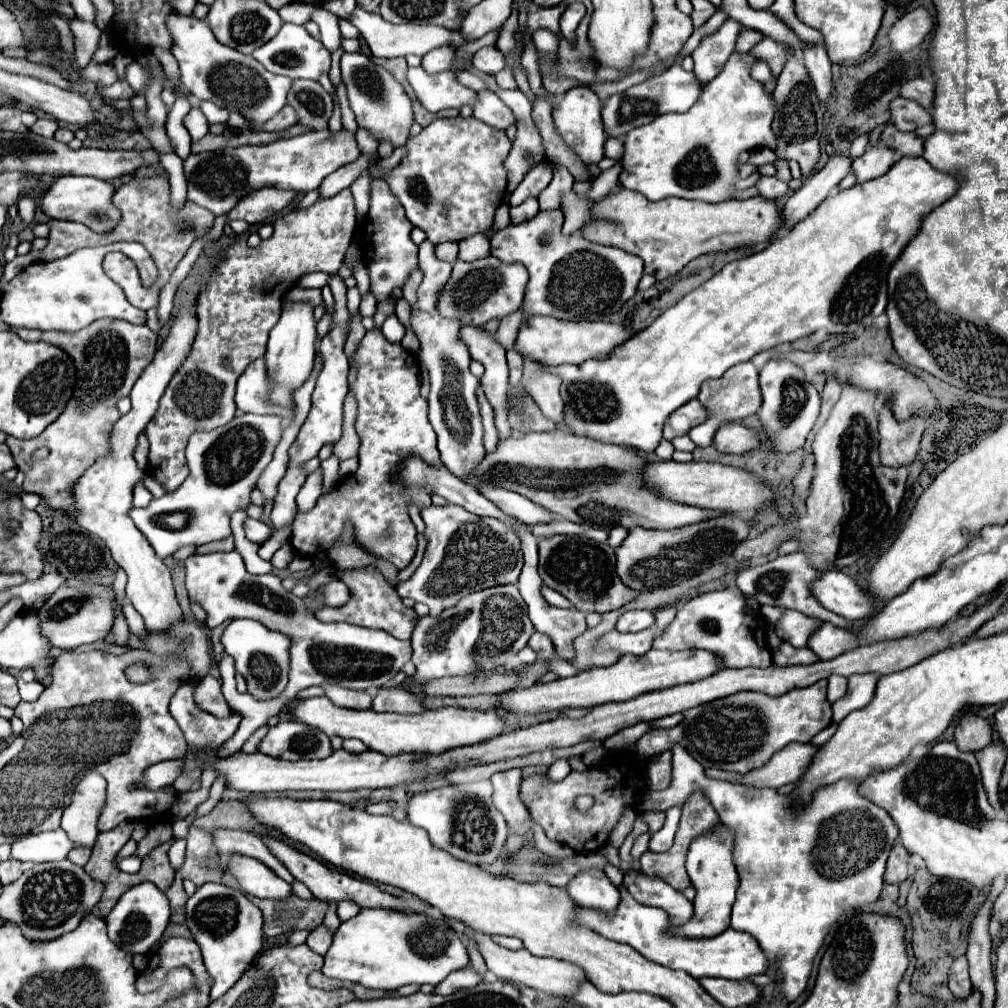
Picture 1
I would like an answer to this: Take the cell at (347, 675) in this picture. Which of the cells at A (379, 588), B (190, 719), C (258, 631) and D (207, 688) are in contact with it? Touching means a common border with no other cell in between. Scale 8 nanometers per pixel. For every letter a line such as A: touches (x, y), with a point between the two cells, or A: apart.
A: touches (361, 626)
B: touches (237, 728)
C: touches (289, 654)
D: touches (223, 694)

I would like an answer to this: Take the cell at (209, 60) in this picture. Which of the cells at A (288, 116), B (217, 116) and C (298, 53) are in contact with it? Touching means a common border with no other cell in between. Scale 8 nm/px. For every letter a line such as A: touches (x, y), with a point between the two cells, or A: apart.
A: touches (273, 116)
B: touches (215, 104)
C: touches (269, 70)

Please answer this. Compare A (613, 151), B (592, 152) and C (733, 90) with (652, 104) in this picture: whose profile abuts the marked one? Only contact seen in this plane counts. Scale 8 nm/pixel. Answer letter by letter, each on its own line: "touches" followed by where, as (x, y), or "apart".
A: touches (615, 135)
B: touches (602, 121)
C: touches (666, 112)

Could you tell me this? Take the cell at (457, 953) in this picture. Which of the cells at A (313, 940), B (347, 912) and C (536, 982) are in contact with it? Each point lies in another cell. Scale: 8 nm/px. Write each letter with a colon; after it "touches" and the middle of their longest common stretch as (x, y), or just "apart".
A: touches (330, 945)
B: touches (352, 917)
C: touches (451, 928)

